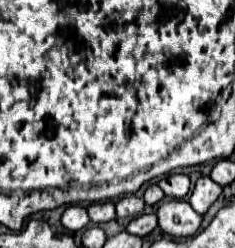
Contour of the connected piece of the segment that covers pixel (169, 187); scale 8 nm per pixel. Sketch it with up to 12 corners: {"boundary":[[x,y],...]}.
{"boundary":[[168,174],[158,186],[170,198],[184,198],[190,190],[186,174]]}

